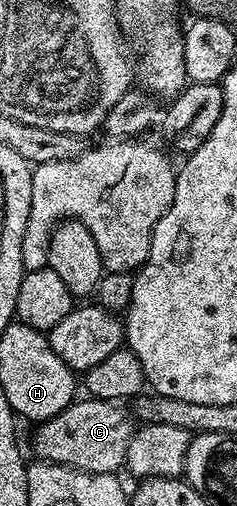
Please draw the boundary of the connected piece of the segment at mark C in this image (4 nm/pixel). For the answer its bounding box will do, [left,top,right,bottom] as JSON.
[35,397,133,475]

